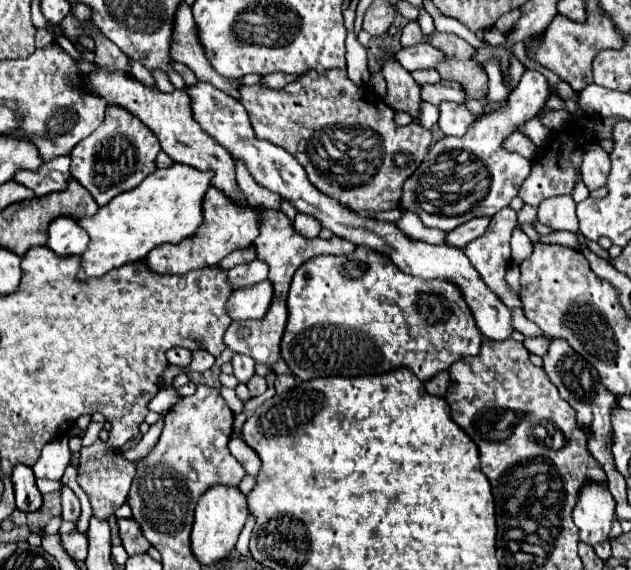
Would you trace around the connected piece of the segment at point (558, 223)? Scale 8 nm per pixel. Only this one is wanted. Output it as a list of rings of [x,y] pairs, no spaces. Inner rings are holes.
[[[554,196],[538,206],[538,222],[552,230],[578,232],[576,202],[572,196]]]

